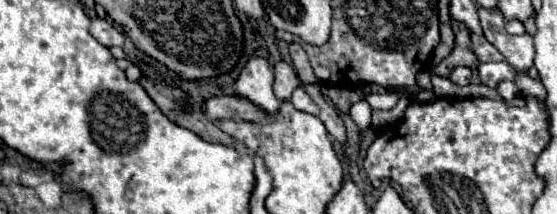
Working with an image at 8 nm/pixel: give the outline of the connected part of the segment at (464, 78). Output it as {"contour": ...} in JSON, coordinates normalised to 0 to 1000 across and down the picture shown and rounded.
{"contour":[[[817,318],[817,327],[810,336],[810,374],[813,374],[817,393],[824,393],[824,402],[842,393],[842,383],[846,383],[846,318]]]}

